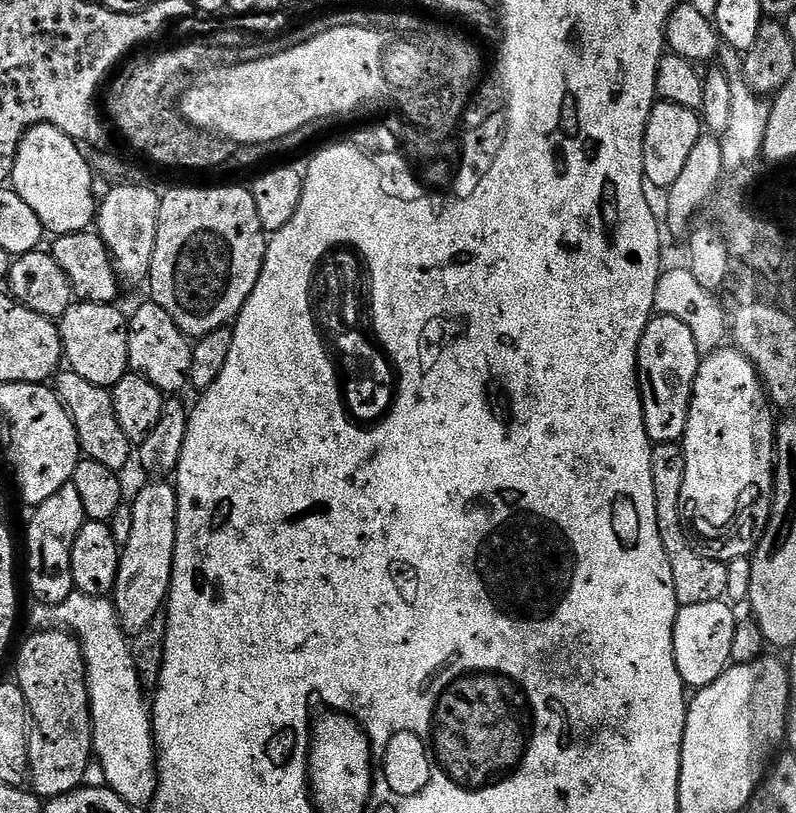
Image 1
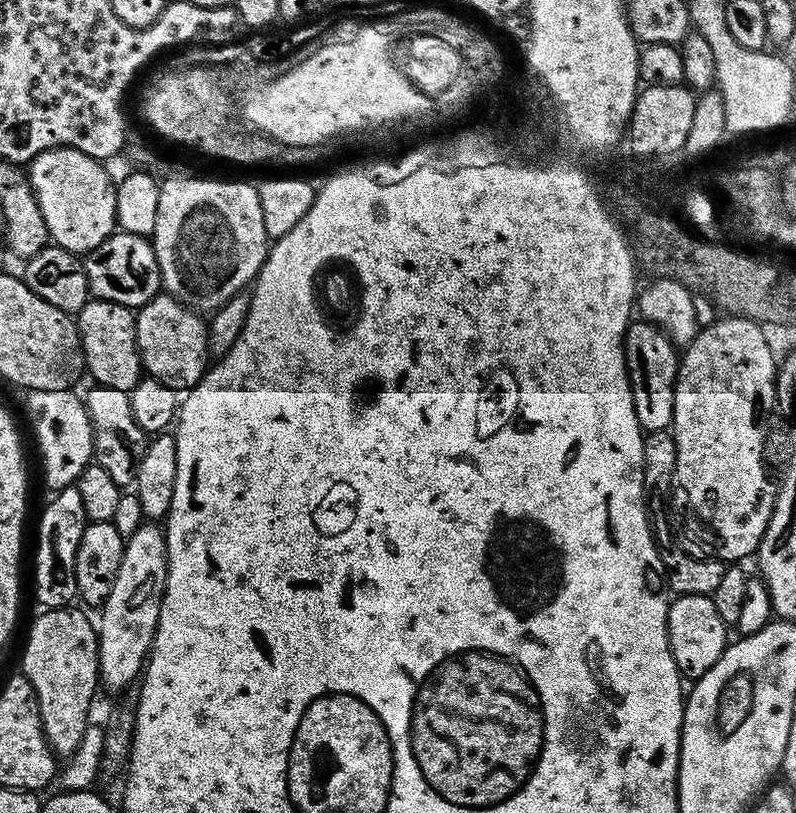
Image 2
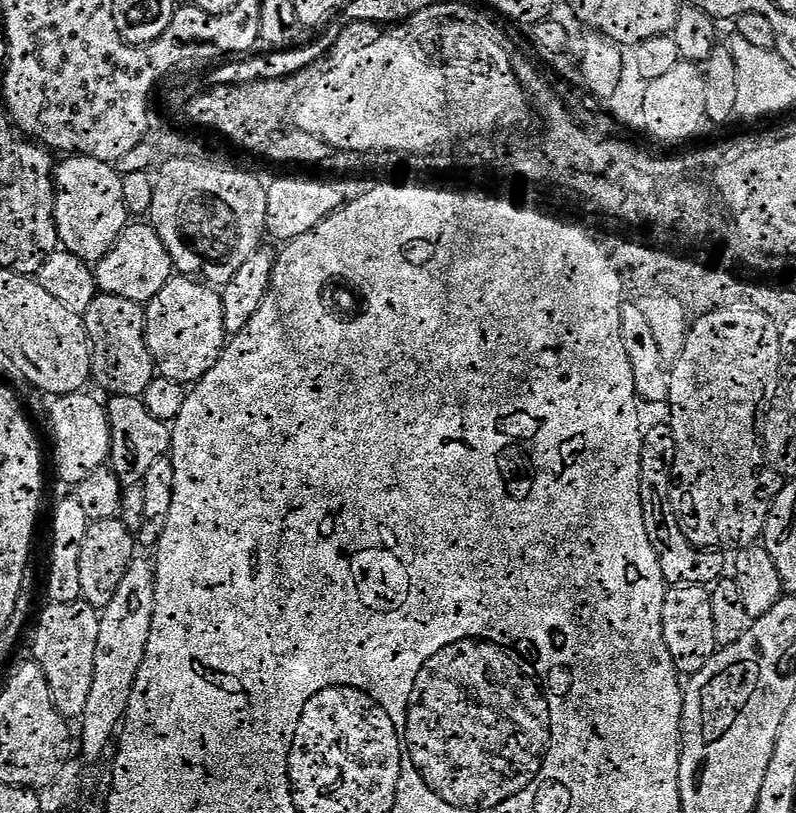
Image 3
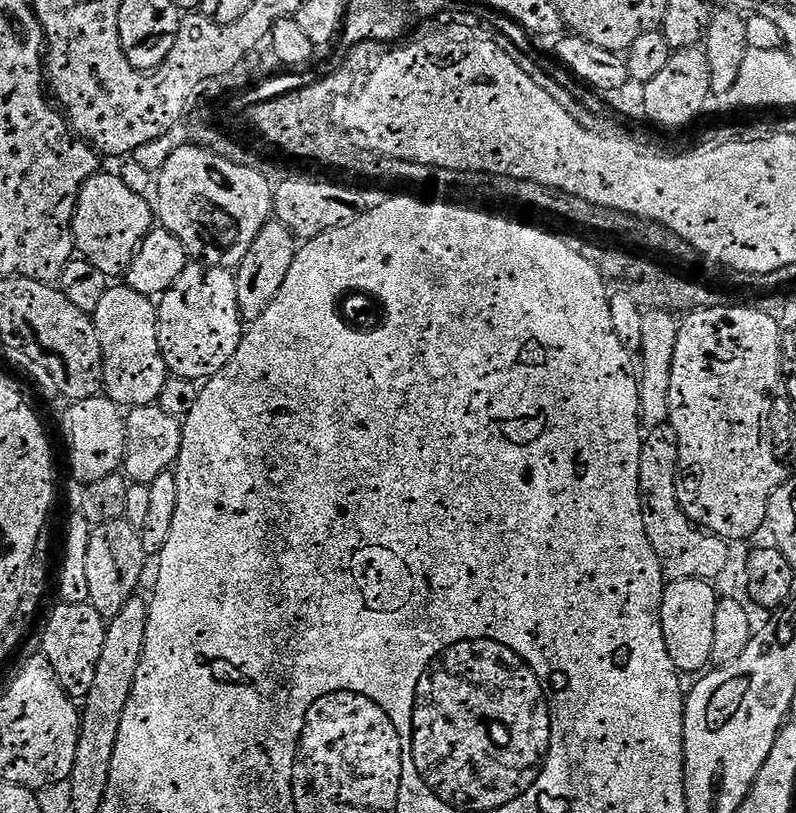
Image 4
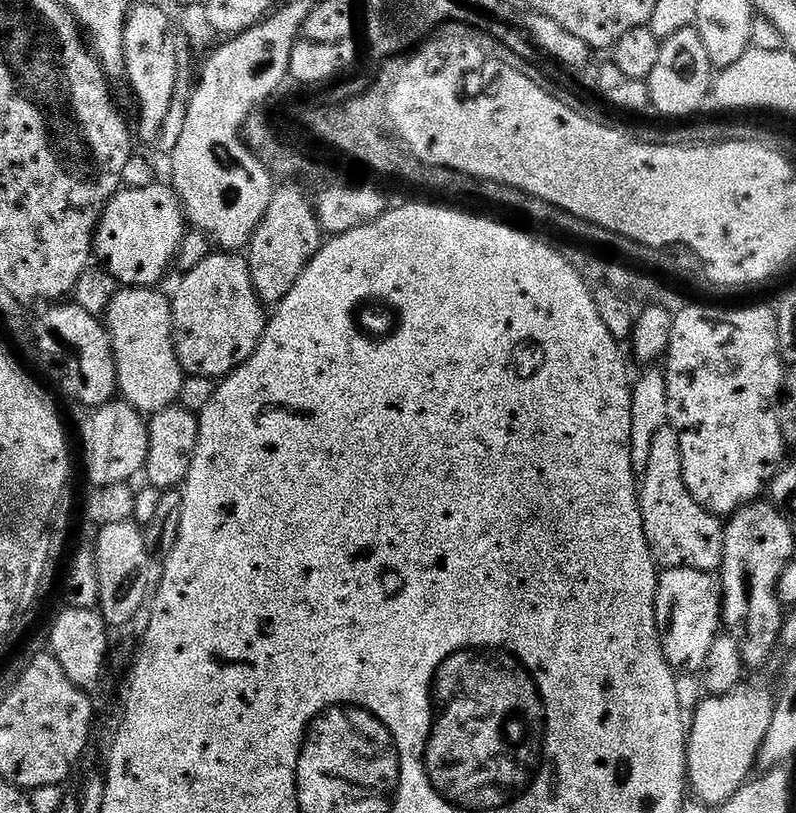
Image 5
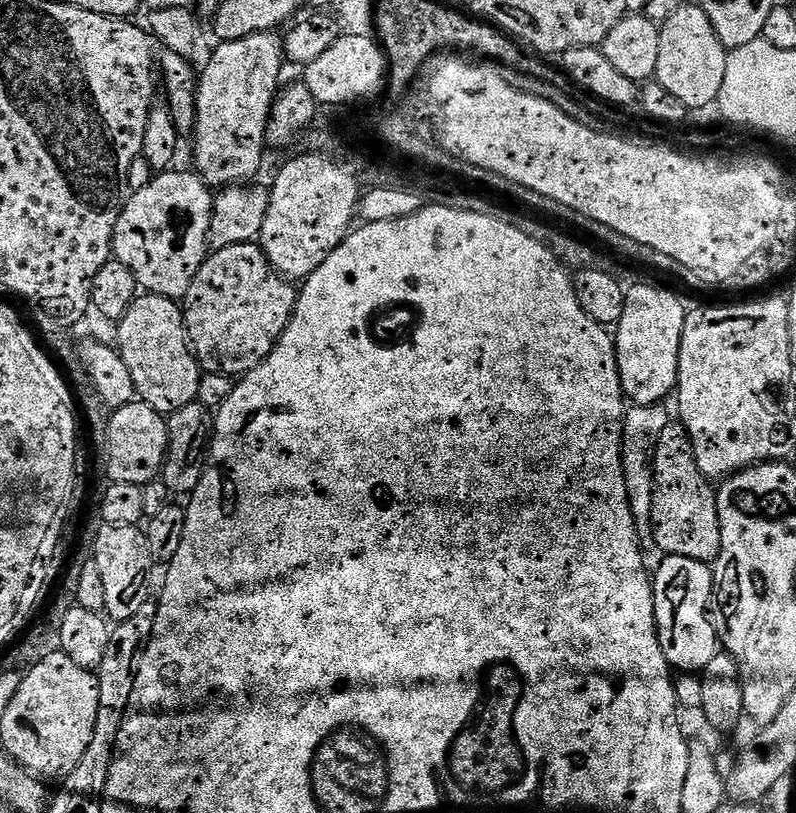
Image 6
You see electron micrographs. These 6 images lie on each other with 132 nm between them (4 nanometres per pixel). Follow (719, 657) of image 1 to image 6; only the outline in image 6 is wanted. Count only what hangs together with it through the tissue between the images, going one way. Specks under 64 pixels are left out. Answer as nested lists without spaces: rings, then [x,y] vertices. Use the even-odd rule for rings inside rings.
[[[664,556],[661,561],[661,564],[654,568],[652,593],[662,654],[666,654],[666,662],[677,673],[699,674],[718,651],[716,628],[712,625],[710,615],[710,605],[714,600],[712,568],[694,558],[681,556]]]

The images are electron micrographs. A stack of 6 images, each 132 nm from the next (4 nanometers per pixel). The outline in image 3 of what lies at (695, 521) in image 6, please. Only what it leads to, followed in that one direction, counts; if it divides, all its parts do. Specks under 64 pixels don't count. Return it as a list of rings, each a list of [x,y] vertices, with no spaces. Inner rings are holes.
[[[671,423],[656,424],[645,431],[642,442],[642,470],[640,471],[640,493],[642,494],[642,510],[646,518],[646,534],[650,534],[650,542],[655,545],[661,543],[668,535],[672,535],[672,545],[663,549],[660,561],[664,571],[665,581],[669,585],[699,584],[711,585],[721,579],[724,568],[723,555],[712,550],[697,550],[684,537],[680,521],[670,503],[674,487],[672,467],[676,461],[676,443],[672,433]]]

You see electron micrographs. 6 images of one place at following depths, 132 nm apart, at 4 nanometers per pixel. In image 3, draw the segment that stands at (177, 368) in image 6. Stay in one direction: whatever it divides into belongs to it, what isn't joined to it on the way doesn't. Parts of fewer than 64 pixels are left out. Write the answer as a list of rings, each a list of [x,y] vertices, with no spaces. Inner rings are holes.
[[[97,294],[82,314],[92,345],[92,380],[112,396],[139,396],[157,375],[156,365],[144,337],[145,309],[133,300]]]

